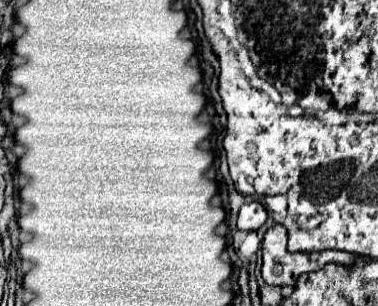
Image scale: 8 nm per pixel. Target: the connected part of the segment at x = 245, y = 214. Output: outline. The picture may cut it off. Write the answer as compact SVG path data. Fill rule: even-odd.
M247 200L239 210L237 226L239 226L239 230L247 230L247 232L257 230L257 228L261 228L265 224L267 216L269 214L267 214L267 210L265 210L265 206L261 202Z

